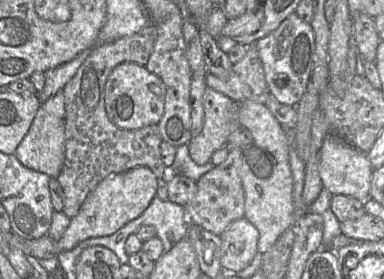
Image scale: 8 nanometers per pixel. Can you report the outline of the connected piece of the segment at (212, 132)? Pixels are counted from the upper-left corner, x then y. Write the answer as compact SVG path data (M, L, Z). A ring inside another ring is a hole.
M206 87L203 97L203 129L187 144L190 157L196 164L206 164L216 150L227 145L230 134L237 127L239 103Z

